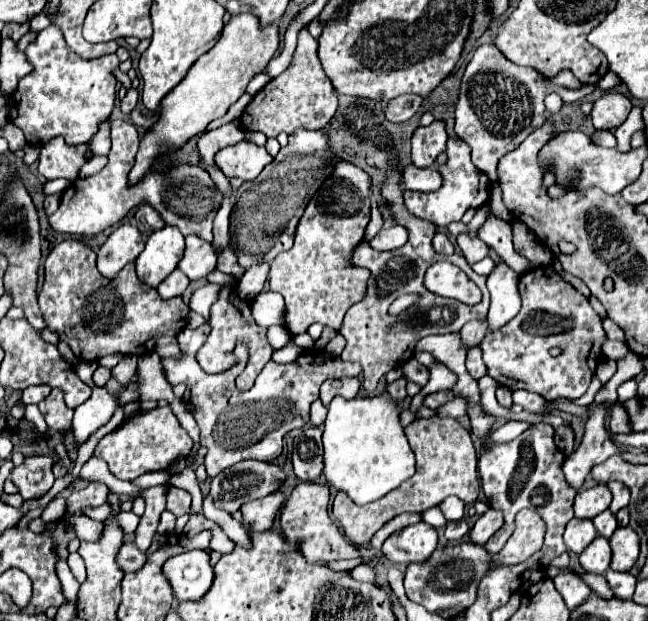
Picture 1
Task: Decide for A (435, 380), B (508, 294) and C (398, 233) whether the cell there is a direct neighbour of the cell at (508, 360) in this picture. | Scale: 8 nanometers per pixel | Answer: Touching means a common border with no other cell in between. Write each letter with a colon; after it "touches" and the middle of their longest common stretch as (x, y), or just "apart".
A: apart
B: touches (518, 310)
C: apart

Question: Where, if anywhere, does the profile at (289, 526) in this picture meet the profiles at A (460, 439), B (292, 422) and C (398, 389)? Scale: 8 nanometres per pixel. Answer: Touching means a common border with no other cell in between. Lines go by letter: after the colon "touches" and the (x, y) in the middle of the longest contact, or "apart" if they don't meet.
A: touches (341, 529)
B: apart
C: apart

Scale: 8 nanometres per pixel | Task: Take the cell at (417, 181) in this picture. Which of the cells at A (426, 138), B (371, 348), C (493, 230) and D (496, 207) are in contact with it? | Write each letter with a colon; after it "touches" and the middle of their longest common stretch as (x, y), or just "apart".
A: touches (422, 167)
B: touches (402, 180)
C: apart
D: apart

